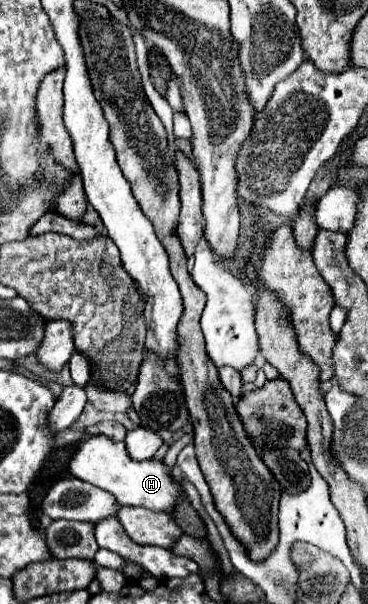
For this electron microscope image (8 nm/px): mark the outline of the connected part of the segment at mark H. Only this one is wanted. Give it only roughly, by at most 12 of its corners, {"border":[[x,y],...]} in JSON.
{"border":[[83,440],[69,472],[121,506],[173,514],[185,490],[163,460]]}

